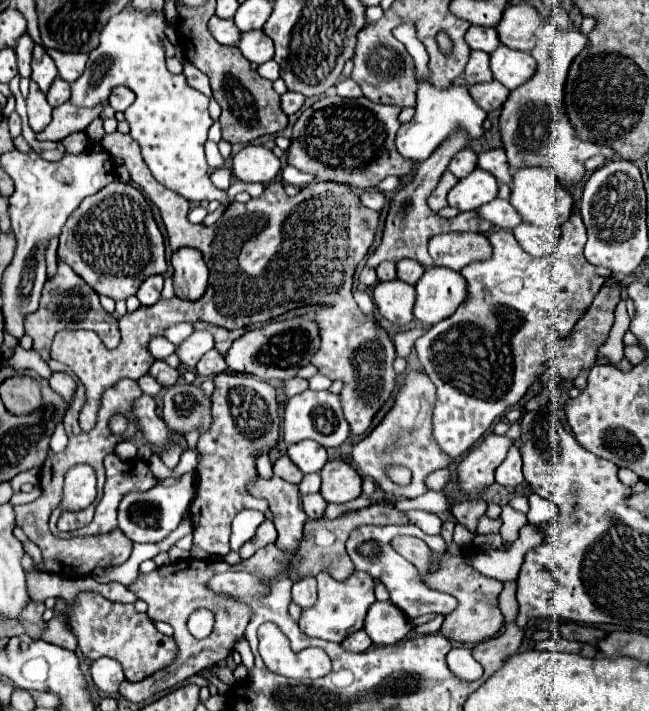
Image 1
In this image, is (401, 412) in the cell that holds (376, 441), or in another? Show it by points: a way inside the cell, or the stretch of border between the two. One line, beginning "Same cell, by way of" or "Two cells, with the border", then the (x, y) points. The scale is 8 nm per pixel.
Same cell, by way of (387, 426)

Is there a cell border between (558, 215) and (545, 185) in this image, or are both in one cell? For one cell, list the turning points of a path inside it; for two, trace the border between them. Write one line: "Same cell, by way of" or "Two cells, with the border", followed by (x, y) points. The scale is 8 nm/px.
Same cell, by way of (545, 202)

